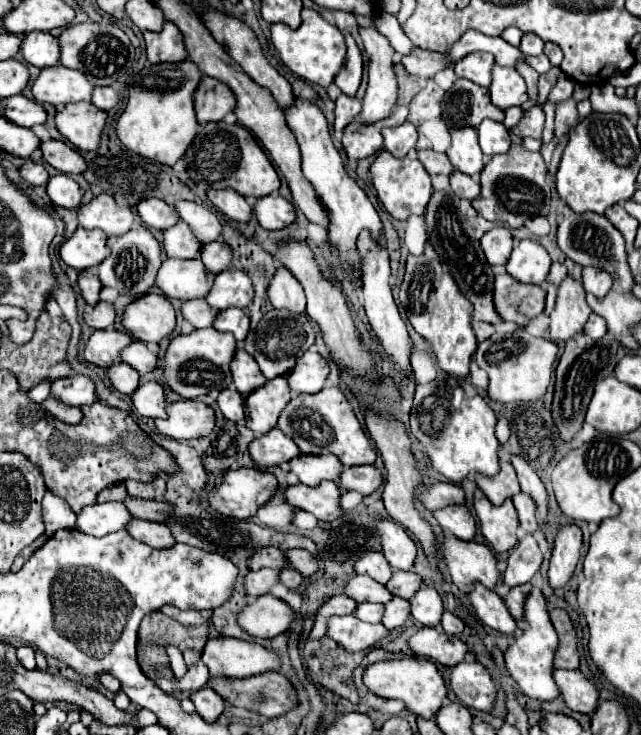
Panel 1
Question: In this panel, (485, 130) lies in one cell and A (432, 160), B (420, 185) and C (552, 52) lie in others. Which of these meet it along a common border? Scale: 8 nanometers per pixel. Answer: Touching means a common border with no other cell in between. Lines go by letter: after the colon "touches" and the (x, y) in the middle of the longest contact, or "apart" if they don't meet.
A: apart
B: apart
C: apart

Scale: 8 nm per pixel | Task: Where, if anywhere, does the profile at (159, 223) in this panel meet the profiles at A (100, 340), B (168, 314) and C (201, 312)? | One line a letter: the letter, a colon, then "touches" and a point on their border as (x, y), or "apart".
A: apart
B: apart
C: apart

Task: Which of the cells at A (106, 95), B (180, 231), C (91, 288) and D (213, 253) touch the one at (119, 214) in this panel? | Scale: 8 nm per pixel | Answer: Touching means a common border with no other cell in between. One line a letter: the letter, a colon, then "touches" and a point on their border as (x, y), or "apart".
A: apart
B: apart
C: apart
D: apart

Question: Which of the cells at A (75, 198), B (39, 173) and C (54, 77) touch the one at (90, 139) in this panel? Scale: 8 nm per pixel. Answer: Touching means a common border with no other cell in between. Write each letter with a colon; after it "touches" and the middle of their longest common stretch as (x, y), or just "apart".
A: apart
B: apart
C: touches (73, 102)

